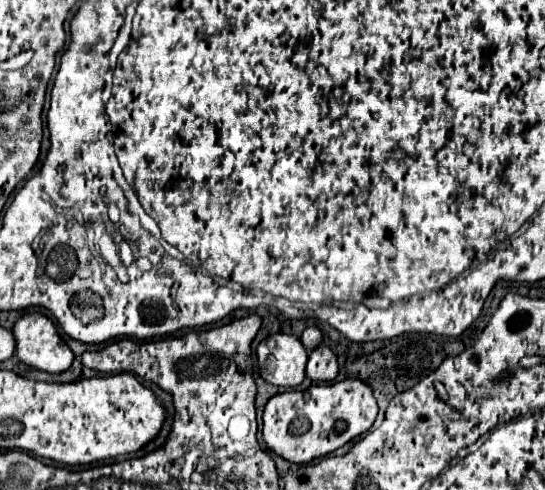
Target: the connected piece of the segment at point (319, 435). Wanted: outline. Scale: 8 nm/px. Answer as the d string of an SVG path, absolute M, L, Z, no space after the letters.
M348 378L332 384L312 384L308 390L288 390L268 400L264 408L264 444L288 462L306 464L322 458L356 436L368 432L376 420L378 404L372 388L362 380Z

